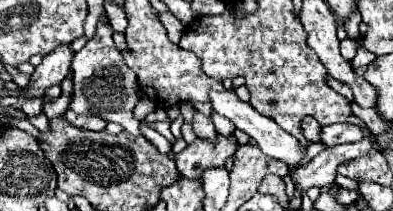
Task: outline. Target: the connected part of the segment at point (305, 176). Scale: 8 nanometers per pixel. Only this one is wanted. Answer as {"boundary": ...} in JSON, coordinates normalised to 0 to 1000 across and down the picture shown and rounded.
{"boundary":[[[921,659],[906,678],[880,678],[880,687],[855,687],[855,697],[830,697],[784,782],[758,791],[753,820],[743,820],[743,858],[748,858],[758,905],[789,896],[789,886],[845,877],[850,839],[855,839],[855,791],[865,773],[921,744],[947,697],[952,687],[941,659]]]}

